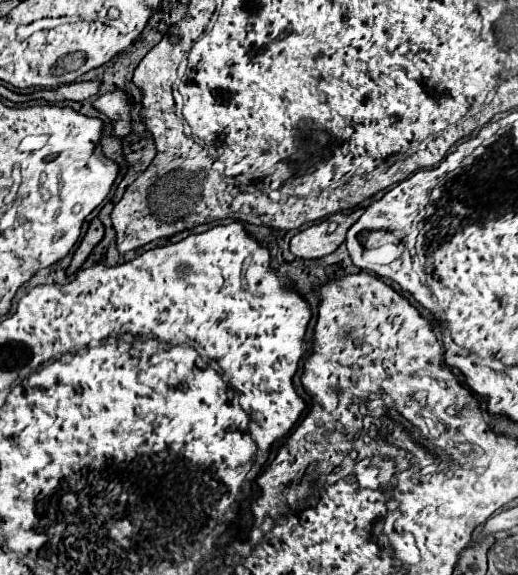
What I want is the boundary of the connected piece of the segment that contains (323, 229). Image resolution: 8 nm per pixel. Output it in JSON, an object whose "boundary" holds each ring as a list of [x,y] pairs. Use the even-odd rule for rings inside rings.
{"boundary":[[[355,208],[353,212],[337,212],[319,224],[313,224],[291,238],[291,254],[297,258],[321,258],[337,250],[349,232],[349,228],[359,220],[363,208]]]}

